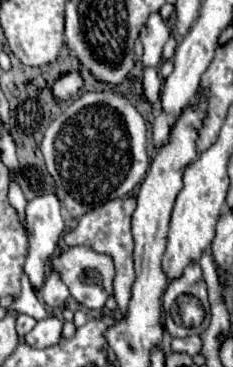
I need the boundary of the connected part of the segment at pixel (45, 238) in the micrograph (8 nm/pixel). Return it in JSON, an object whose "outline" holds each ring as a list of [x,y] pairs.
{"outline":[[[43,194],[27,202],[25,226],[29,232],[29,256],[23,272],[27,274],[33,290],[39,290],[45,284],[47,262],[55,254],[63,234],[63,216],[57,196]]]}

